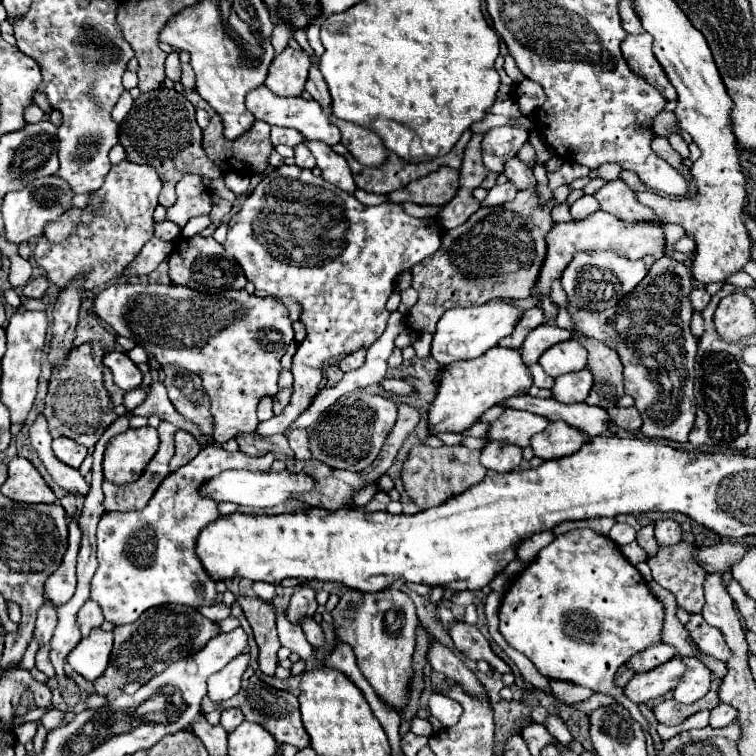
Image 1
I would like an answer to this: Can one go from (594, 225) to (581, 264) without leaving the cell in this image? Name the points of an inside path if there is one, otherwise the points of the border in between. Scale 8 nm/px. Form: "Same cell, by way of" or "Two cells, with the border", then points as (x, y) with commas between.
Two cells, with the border (562, 277), (564, 269), (581, 252), (608, 250), (619, 254), (620, 257), (627, 257), (633, 260), (643, 259)

